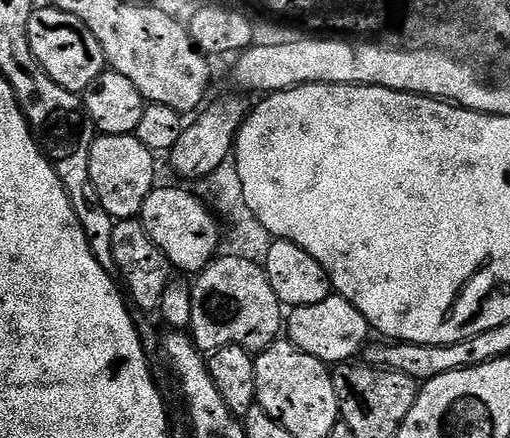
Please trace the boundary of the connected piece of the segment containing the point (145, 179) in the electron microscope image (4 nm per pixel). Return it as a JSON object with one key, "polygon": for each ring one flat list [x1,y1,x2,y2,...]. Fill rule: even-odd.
{"polygon":[[133,134,97,135,90,146,90,182,94,190,98,190,98,198,112,219,135,220,142,210,142,202,150,198,153,188,157,187,156,180,157,153,146,150,142,142]]}

